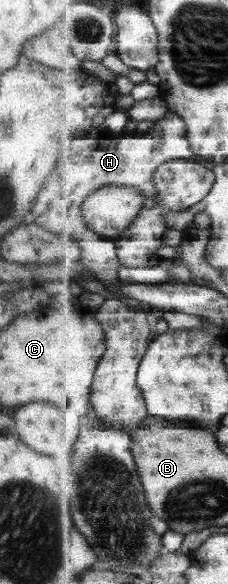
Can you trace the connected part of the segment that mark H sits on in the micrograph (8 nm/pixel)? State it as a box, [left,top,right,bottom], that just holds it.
[30,111,211,284]

